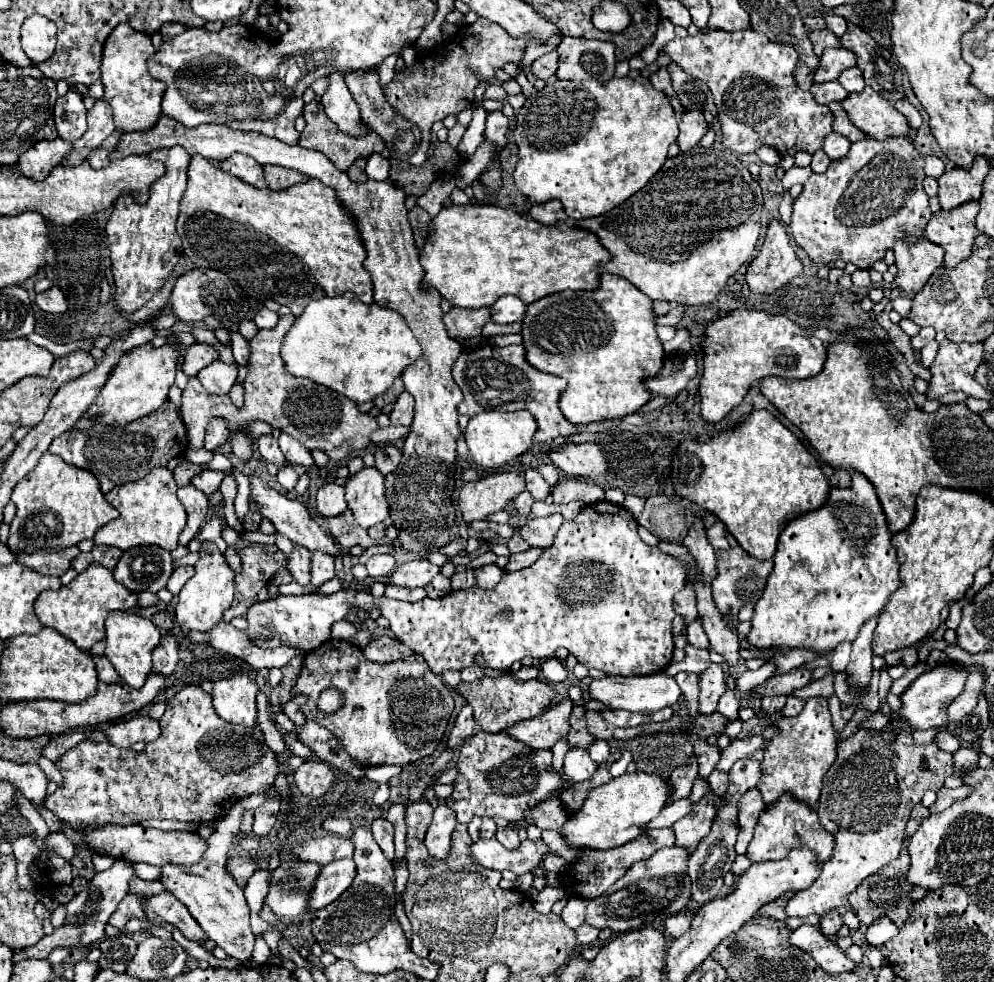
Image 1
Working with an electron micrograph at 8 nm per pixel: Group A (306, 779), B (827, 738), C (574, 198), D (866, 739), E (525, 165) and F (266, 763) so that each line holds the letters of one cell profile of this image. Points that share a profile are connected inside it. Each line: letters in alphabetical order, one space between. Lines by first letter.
A
B
C E
D
F

